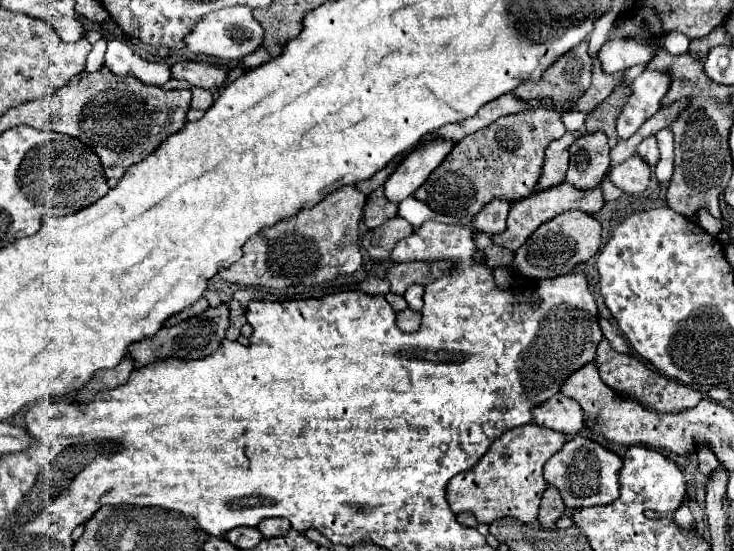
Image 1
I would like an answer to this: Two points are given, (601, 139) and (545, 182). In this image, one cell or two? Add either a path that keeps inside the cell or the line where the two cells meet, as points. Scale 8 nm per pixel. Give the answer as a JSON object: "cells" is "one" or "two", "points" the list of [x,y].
{"cells":"two","points":[[565,182],[565,175],[570,161],[569,147],[572,145],[572,142],[575,142],[577,139],[580,139],[581,133]]}

